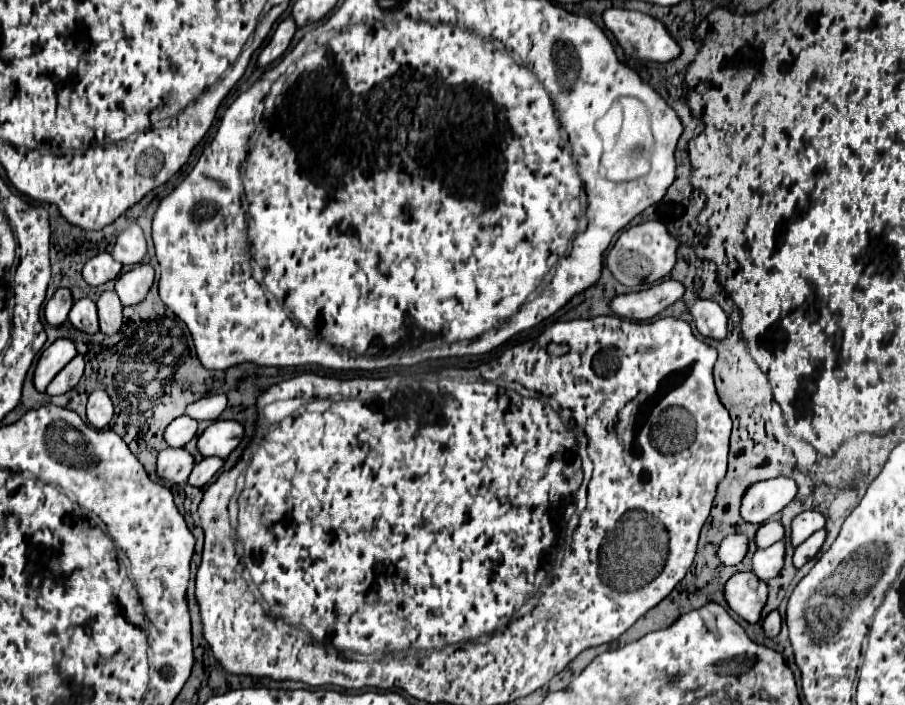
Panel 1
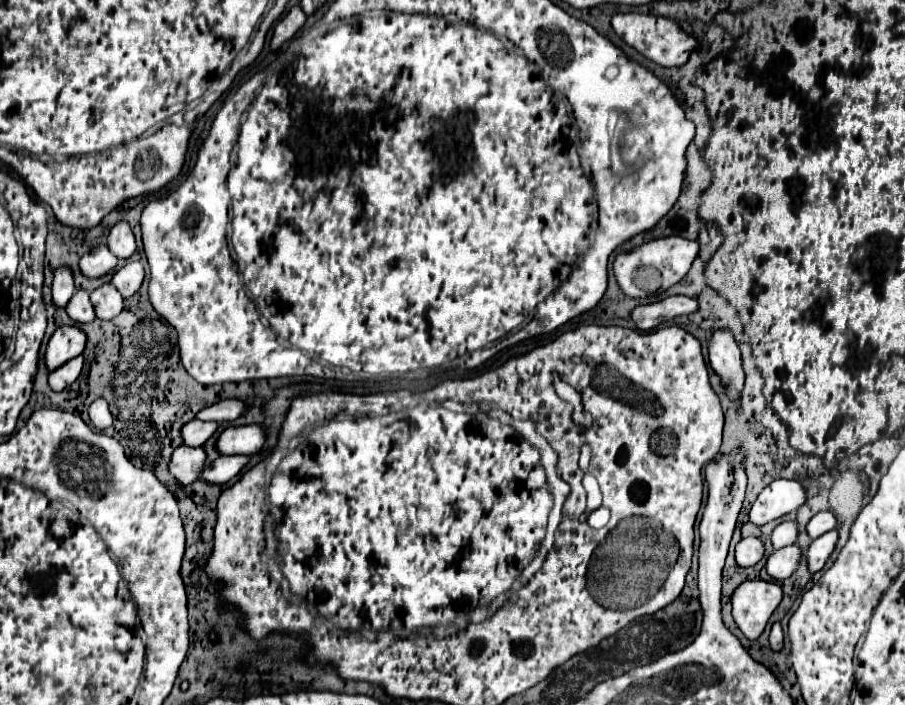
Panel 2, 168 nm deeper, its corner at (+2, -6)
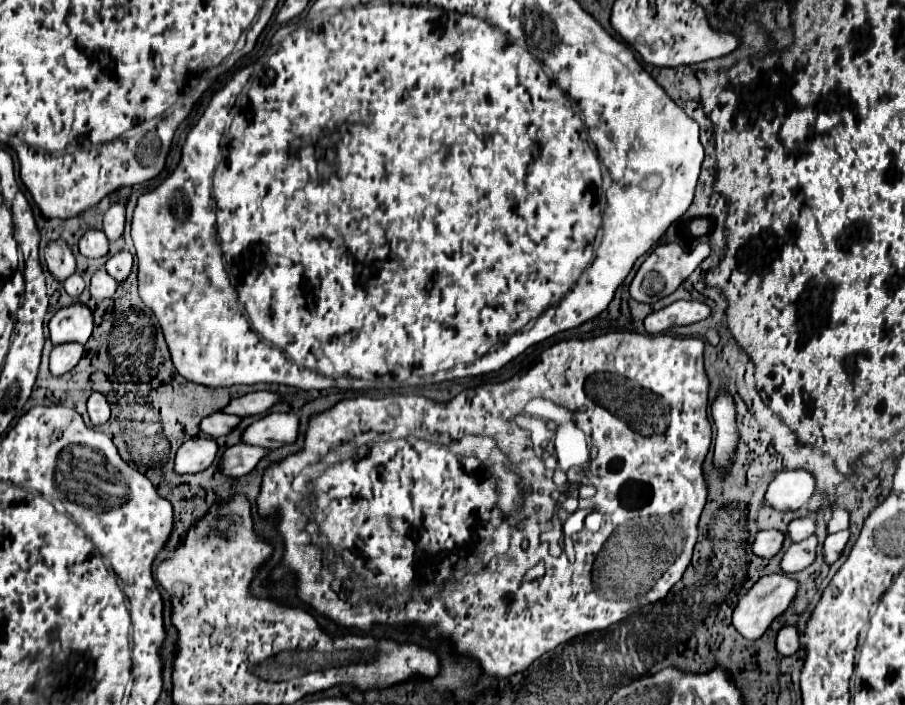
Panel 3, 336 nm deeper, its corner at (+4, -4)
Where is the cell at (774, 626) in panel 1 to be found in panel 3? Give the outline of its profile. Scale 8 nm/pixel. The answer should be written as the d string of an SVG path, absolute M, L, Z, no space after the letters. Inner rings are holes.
M784 625L776 635L776 649L780 655L794 655L798 649L798 629Z

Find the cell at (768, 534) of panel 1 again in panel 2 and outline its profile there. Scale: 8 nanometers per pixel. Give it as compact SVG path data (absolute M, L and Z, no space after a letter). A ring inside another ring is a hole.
M786 521L780 523L774 531L772 531L772 543L774 549L782 549L786 545L794 545L798 541L798 525L794 521Z

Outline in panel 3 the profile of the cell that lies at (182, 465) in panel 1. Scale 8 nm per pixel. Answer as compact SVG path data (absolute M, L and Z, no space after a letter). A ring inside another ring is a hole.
M190 439L180 445L176 459L174 459L174 471L178 475L184 473L200 473L204 471L216 457L218 445L214 439Z

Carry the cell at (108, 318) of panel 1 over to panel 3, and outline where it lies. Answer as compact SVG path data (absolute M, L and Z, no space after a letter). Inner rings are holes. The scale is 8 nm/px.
M98 269L96 275L92 277L92 283L90 283L90 293L96 301L102 301L102 299L110 299L116 291L118 283L104 271L104 269Z

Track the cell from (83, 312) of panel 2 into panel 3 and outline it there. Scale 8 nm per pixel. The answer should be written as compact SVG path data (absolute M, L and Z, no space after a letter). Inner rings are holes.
M78 273L72 275L72 277L68 277L62 285L64 285L64 289L66 289L66 293L68 293L70 297L80 297L82 291L84 291L84 279L82 279Z

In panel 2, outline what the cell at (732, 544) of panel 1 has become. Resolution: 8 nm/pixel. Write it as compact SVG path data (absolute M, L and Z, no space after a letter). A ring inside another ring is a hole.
M746 537L736 545L736 561L740 567L754 567L764 557L764 543L758 537Z

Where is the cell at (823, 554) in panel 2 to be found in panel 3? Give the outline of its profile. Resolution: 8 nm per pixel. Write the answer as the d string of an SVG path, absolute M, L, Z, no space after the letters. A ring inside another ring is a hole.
M838 531L838 533L832 533L832 535L826 537L826 541L824 541L824 561L828 565L832 565L840 557L842 549L846 547L848 537L850 537L848 531Z

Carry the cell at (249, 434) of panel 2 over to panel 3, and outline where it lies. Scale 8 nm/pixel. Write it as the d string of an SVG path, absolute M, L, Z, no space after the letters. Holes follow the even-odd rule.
M268 413L242 431L242 443L276 449L294 443L298 437L298 417L294 413Z

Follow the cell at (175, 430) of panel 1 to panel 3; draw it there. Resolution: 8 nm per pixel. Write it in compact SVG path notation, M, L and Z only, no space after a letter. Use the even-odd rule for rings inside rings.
M216 411L212 415L206 415L202 421L200 421L200 431L212 439L216 437L222 437L226 435L228 431L232 431L236 425L240 423L240 417L236 415L226 415L222 411Z

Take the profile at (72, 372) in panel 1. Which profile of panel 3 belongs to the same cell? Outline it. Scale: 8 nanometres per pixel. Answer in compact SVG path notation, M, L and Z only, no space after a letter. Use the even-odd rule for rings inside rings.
M80 343L56 345L50 353L50 373L56 377L66 375L78 365L78 361L82 359L82 353L84 353L84 345Z

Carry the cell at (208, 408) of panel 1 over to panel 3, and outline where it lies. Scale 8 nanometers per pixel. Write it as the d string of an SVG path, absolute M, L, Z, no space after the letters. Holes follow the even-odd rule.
M254 391L254 393L232 399L232 403L228 403L222 411L224 413L234 413L238 417L250 417L250 415L260 415L260 413L268 411L278 401L280 401L280 397L276 393Z

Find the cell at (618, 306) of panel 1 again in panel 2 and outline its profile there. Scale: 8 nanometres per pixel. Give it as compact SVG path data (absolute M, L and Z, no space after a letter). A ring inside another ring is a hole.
M674 295L658 303L650 305L640 305L632 311L632 321L640 331L652 331L664 321L670 321L678 315L690 315L698 311L698 301L684 297L684 295Z

